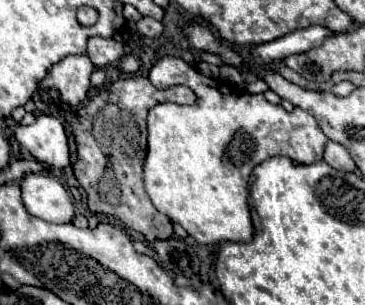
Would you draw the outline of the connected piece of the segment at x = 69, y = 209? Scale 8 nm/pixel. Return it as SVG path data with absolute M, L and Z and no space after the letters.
M40 173L24 175L20 181L22 203L26 211L50 223L68 223L74 217L72 197L54 177Z

